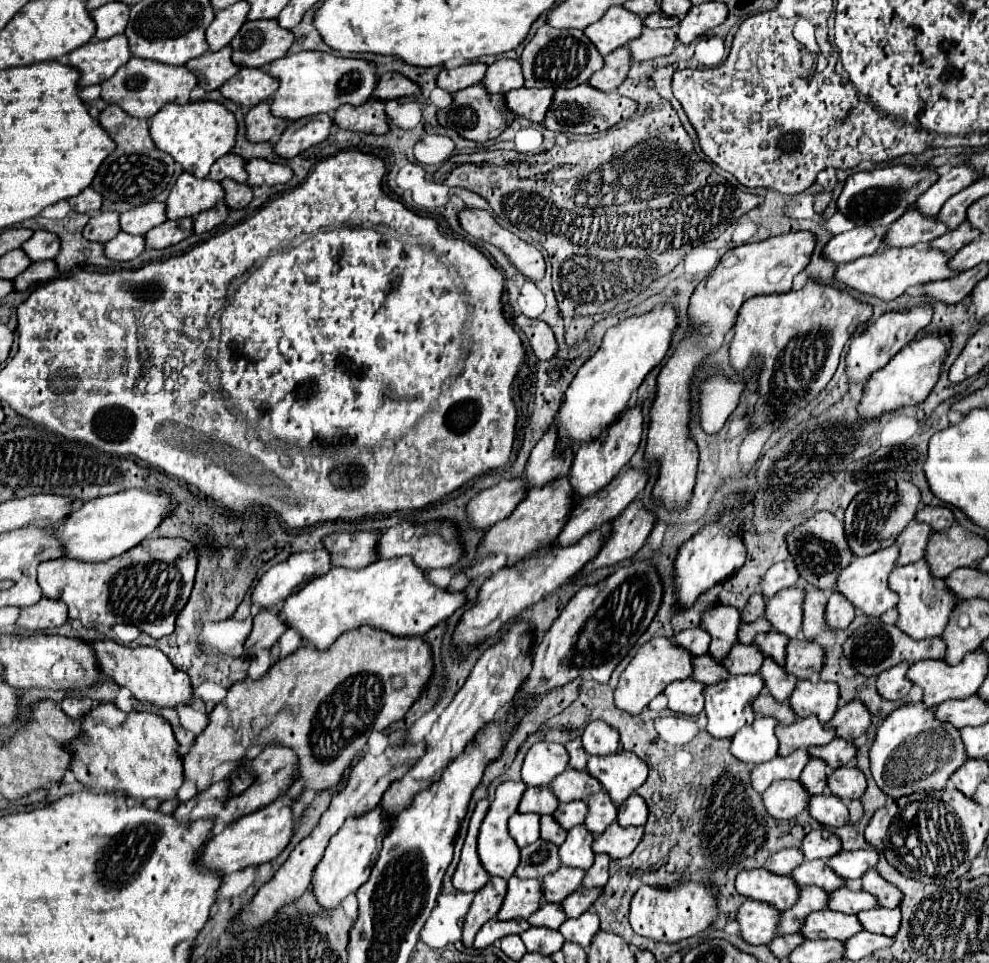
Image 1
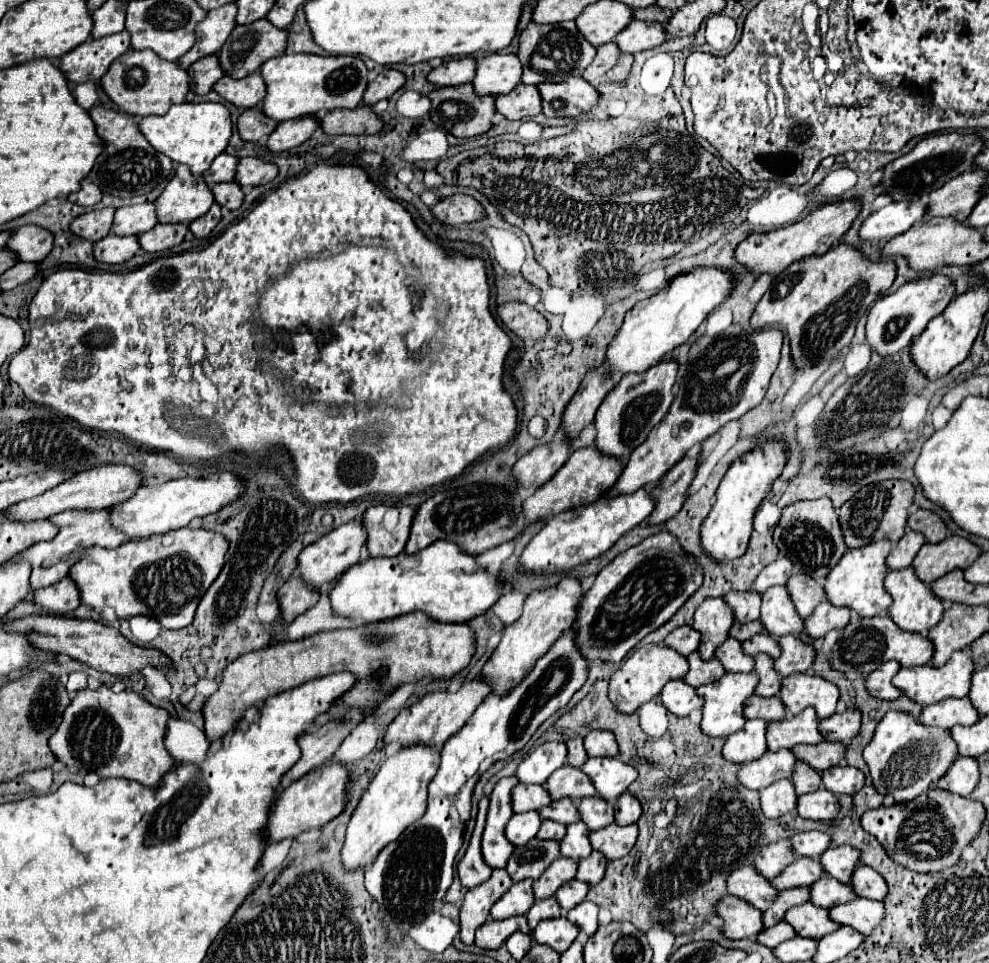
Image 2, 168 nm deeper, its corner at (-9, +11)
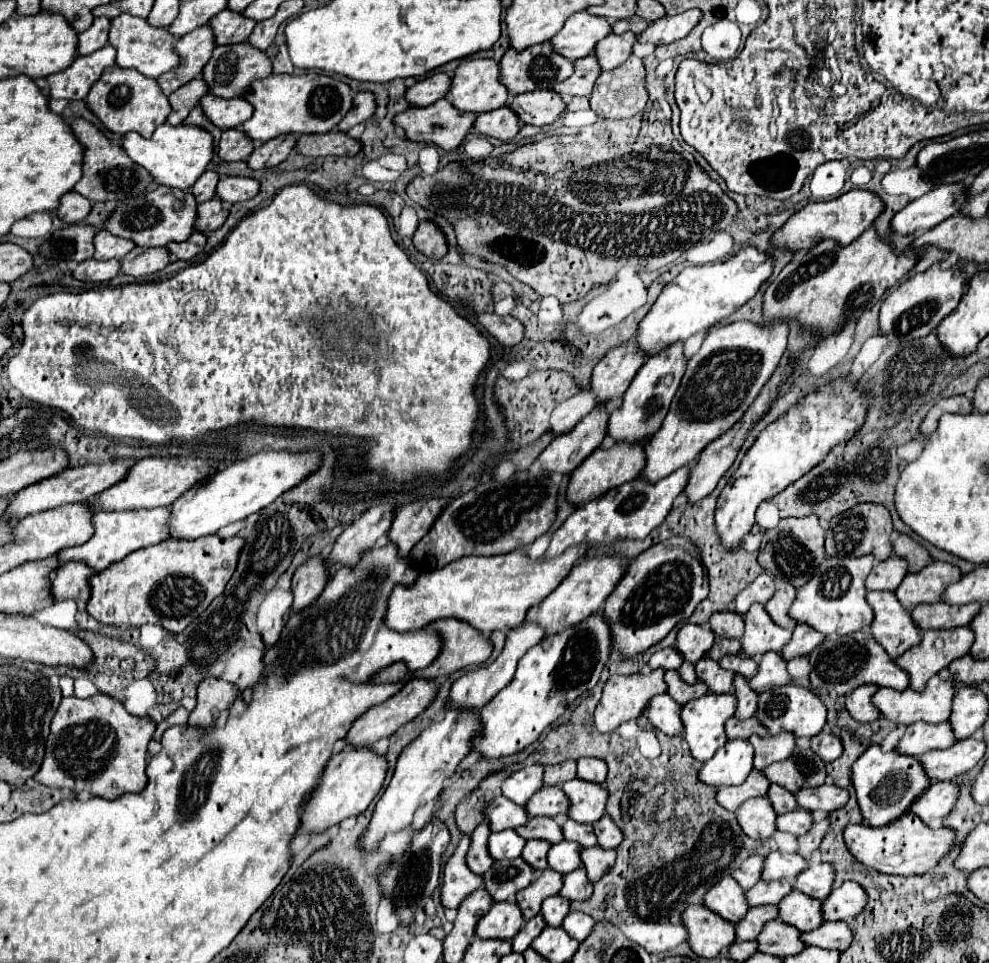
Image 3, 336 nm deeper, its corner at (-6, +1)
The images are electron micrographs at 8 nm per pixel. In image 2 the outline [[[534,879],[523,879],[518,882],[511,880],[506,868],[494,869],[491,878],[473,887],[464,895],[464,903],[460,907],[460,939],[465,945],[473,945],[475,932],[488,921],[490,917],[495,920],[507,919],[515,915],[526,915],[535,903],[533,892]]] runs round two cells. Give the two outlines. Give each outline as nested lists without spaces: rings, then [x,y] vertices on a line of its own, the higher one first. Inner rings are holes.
[[[496,868],[491,878],[467,891],[464,903],[459,905],[460,939],[465,945],[473,945],[475,932],[491,917],[491,907],[513,884],[514,881],[511,880],[506,868]]]
[[[530,878],[514,882],[511,889],[491,907],[492,919],[500,920],[515,915],[526,915],[536,901],[533,883],[534,879]]]

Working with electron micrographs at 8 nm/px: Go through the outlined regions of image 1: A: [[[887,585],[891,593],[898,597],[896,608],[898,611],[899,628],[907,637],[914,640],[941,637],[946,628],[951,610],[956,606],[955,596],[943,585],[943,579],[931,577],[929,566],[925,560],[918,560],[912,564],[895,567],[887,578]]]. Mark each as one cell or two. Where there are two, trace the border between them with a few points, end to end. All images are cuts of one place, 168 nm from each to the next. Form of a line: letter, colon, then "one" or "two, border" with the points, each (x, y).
A: one

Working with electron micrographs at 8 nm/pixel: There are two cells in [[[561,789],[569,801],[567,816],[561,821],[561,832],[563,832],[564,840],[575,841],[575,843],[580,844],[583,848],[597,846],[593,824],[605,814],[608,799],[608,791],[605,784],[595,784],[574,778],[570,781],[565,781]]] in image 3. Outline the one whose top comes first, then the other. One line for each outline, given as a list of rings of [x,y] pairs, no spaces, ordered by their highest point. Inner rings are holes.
[[[574,778],[561,786],[569,806],[567,818],[576,823],[593,825],[605,814],[608,791],[605,784],[595,784]]]
[[[564,817],[561,821],[561,832],[563,832],[564,840],[575,841],[575,843],[580,844],[583,848],[597,846],[593,825],[576,823],[576,821]]]

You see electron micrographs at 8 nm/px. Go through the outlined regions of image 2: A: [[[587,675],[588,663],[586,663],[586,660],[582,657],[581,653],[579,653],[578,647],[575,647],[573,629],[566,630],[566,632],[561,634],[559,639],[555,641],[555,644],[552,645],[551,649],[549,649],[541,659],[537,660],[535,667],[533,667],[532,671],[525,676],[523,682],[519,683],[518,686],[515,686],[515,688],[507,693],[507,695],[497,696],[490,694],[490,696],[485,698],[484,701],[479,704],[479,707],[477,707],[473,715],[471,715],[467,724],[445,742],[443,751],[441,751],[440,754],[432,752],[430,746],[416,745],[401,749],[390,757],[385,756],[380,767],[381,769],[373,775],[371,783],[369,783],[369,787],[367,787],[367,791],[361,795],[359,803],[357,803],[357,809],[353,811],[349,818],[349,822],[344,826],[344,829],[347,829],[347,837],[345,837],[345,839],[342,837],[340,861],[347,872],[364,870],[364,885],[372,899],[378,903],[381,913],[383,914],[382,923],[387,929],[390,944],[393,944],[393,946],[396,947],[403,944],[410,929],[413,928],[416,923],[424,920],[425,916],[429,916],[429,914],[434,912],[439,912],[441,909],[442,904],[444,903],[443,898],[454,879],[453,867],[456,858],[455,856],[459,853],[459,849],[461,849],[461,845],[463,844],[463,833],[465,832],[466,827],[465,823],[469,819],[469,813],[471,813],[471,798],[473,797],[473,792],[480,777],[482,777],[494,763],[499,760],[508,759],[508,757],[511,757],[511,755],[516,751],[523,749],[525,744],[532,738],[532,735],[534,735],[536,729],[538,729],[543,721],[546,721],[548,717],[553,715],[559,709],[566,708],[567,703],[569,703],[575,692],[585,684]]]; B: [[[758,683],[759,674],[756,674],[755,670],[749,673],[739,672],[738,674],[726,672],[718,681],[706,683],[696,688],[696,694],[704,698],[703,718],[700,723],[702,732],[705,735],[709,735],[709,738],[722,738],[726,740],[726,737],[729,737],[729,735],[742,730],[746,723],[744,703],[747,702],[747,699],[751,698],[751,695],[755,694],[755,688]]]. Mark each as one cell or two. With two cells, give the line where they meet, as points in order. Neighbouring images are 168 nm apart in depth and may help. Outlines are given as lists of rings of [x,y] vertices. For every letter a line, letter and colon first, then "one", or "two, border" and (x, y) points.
A: two, border (440, 754), (436, 773), (427, 785), (426, 806), (422, 815), (389, 842), (364, 870)
B: one

